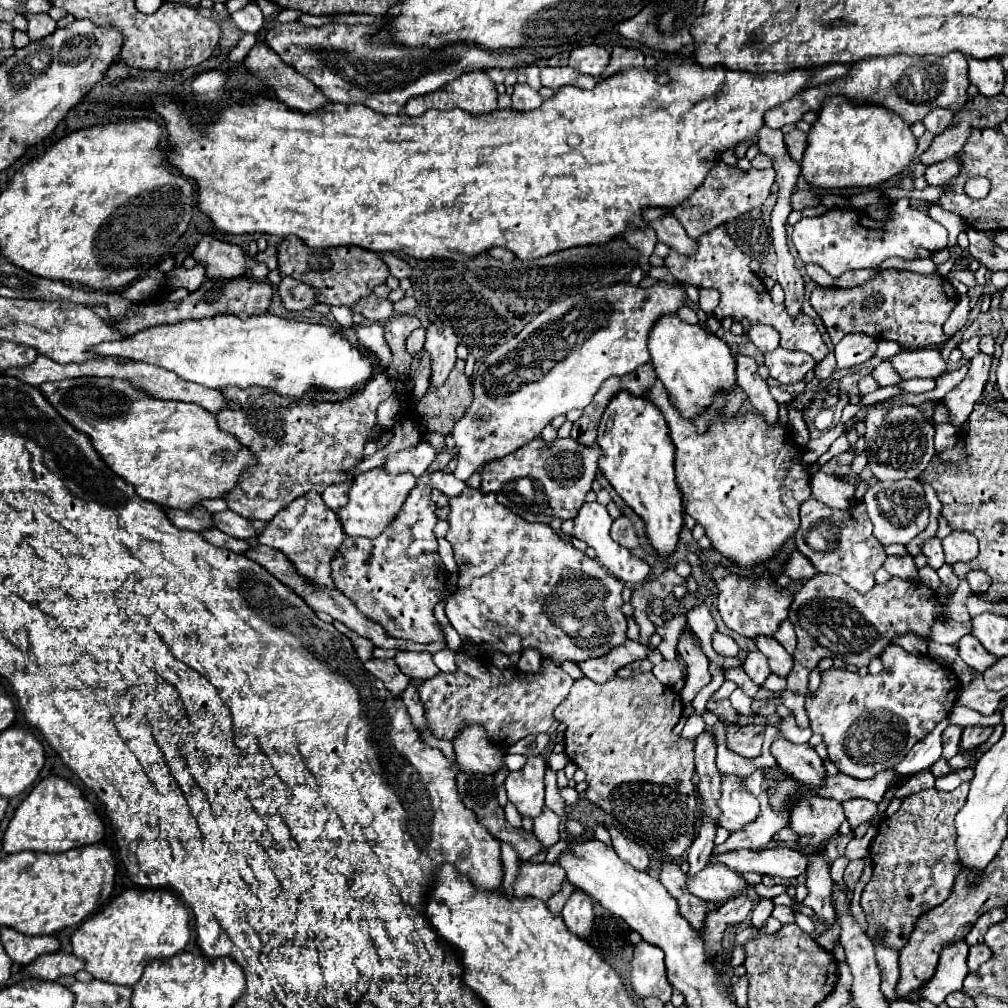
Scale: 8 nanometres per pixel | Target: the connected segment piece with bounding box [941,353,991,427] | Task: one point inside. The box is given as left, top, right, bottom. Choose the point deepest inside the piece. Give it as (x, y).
(959, 401)

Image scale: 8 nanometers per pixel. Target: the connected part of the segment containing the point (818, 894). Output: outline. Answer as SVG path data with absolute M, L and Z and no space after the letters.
M823 853L809 855L807 865L807 889L809 895L805 897L805 905L815 911L817 917L823 917L825 921L835 921L835 903L833 903L833 881L829 877L829 861Z

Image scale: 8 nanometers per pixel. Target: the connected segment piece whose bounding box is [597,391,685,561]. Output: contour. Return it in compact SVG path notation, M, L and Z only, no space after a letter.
M623 391L623 395L615 395L615 399L607 405L599 423L597 443L601 447L601 473L619 497L643 519L645 535L659 561L667 559L679 543L685 501L675 481L675 445L669 439L669 427L663 413L649 399L633 397Z

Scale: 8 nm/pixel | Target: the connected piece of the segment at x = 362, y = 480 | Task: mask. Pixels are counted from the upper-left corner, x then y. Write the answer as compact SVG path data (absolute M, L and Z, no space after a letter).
M371 469L367 473L361 473L353 479L351 491L349 491L349 503L339 509L339 521L343 525L343 531L351 537L375 537L381 535L387 523L395 519L399 513L399 507L407 499L409 491L415 487L417 479L413 475L401 473L401 475L391 475L385 473L383 469Z

